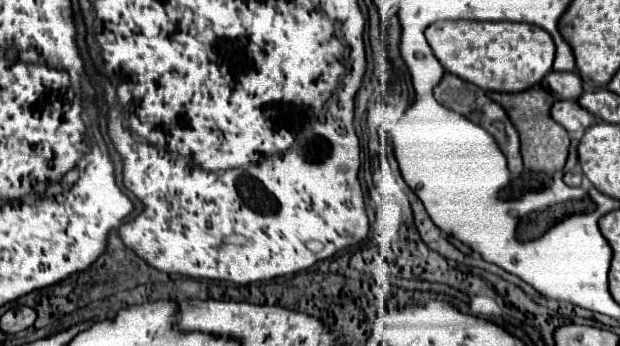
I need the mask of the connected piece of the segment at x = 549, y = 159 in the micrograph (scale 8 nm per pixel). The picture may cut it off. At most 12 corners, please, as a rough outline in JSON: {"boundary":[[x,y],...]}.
{"boundary":[[543,85],[487,93],[511,115],[525,167],[563,171],[571,141]]}

